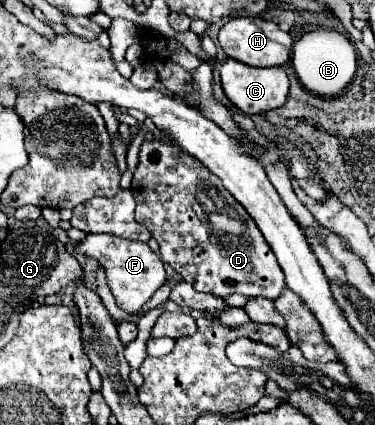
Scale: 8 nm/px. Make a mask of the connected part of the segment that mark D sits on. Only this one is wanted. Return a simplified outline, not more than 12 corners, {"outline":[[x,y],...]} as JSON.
{"outline":[[144,141],[136,221],[196,291],[274,301],[254,219],[178,145]]}

